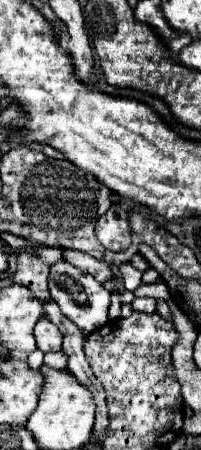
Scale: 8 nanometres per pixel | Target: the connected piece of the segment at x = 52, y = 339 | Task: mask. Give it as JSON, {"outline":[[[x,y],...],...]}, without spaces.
{"outline":[[[42,318],[36,328],[34,328],[34,336],[38,342],[38,348],[46,354],[46,352],[56,352],[62,350],[62,334],[60,330],[46,318]]]}

